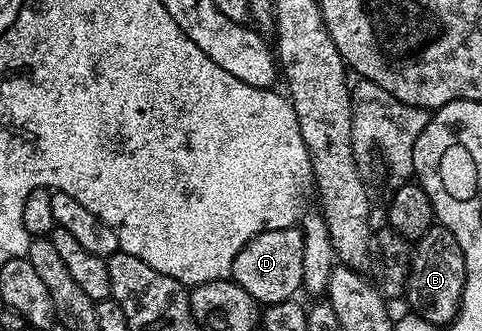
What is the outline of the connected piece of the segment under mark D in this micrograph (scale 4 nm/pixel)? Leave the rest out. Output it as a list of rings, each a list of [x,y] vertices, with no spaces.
[[[301,228],[264,230],[256,234],[236,255],[230,268],[230,277],[259,306],[267,307],[289,301],[302,289],[302,275],[304,273],[304,239]]]

